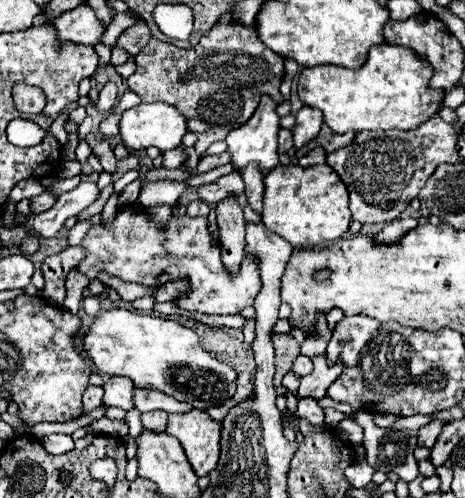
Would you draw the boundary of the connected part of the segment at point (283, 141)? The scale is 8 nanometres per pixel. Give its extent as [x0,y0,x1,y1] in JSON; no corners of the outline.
[279,128,293,154]

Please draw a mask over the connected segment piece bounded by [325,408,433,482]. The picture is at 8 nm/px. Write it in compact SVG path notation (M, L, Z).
M325 408L325 424L327 426L337 426L341 420L351 418L355 420L363 430L365 430L365 448L367 448L367 464L371 464L371 468L381 470L381 472L395 472L399 474L399 478L403 478L405 482L411 482L417 478L417 462L413 458L413 450L417 448L417 430L425 424L429 424L433 418L431 416L407 416L407 418L397 418L397 422L391 428L379 428L373 422L373 414L371 412L355 412L355 414L343 414L339 410L333 408Z

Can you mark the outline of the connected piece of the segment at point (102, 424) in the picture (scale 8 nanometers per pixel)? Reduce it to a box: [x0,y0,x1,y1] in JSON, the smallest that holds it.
[87,416,129,438]

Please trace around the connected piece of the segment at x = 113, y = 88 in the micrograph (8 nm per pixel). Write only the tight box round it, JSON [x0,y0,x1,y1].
[97,82,117,112]

